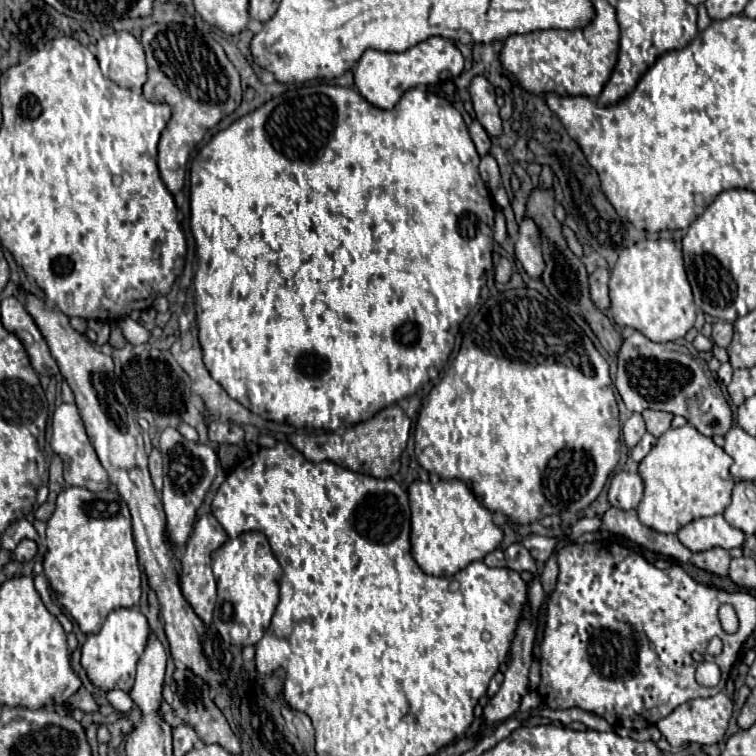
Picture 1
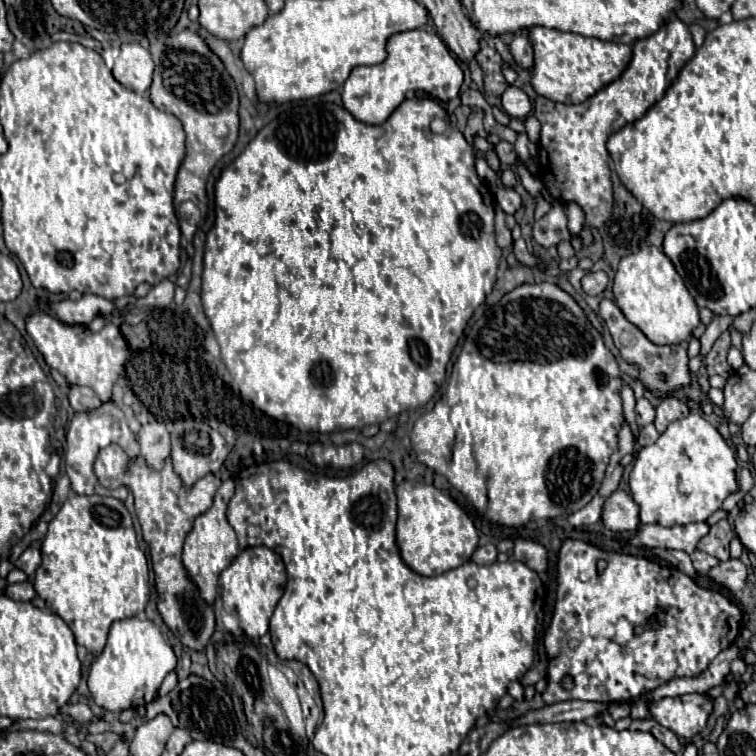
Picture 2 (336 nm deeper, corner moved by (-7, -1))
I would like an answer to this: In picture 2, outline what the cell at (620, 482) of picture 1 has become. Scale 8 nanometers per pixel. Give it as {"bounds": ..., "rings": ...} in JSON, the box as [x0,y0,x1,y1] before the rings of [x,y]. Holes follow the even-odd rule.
{"bounds":[602,488,640,532],"rings":[[[618,488],[604,504],[604,514],[602,520],[606,524],[606,528],[610,528],[612,532],[624,532],[624,530],[634,530],[640,524],[638,518],[638,510],[640,506],[634,502],[634,498]]]}

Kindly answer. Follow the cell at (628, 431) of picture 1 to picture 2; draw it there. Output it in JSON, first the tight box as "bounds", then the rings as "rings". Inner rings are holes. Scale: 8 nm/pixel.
{"bounds":[636,398,654,428],"rings":[[[646,398],[636,400],[636,424],[638,424],[638,428],[644,428],[652,422],[654,422],[654,406]]]}

